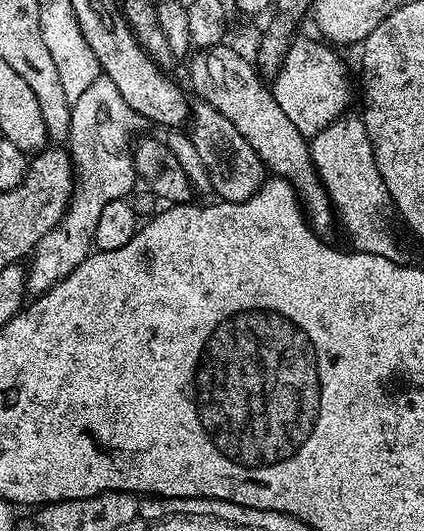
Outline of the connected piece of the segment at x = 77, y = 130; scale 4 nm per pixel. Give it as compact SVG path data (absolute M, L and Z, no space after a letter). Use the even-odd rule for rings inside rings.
M103 74L97 75L73 103L68 144L76 171L76 183L62 220L33 250L26 272L31 293L38 296L48 293L88 258L95 243L102 209L116 199L125 199L134 184L137 185L132 154L122 148L127 144L133 130L143 127L143 124L141 116L126 104L125 97L114 84L114 80Z

